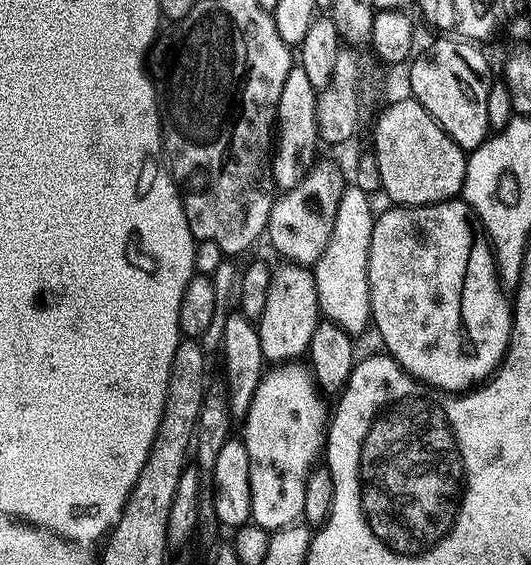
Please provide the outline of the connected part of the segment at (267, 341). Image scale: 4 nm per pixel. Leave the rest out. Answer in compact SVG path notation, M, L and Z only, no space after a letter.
M282 261L270 272L270 284L267 300L264 301L263 313L256 320L262 354L270 361L288 361L309 348L312 333L320 322L318 294L314 284L314 273L309 266Z

